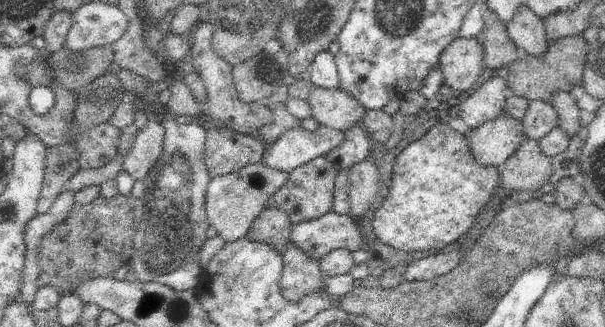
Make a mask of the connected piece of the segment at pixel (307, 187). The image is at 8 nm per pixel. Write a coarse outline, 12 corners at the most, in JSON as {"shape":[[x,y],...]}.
{"shape":[[326,156],[300,165],[265,209],[292,226],[333,211],[340,171]]}

